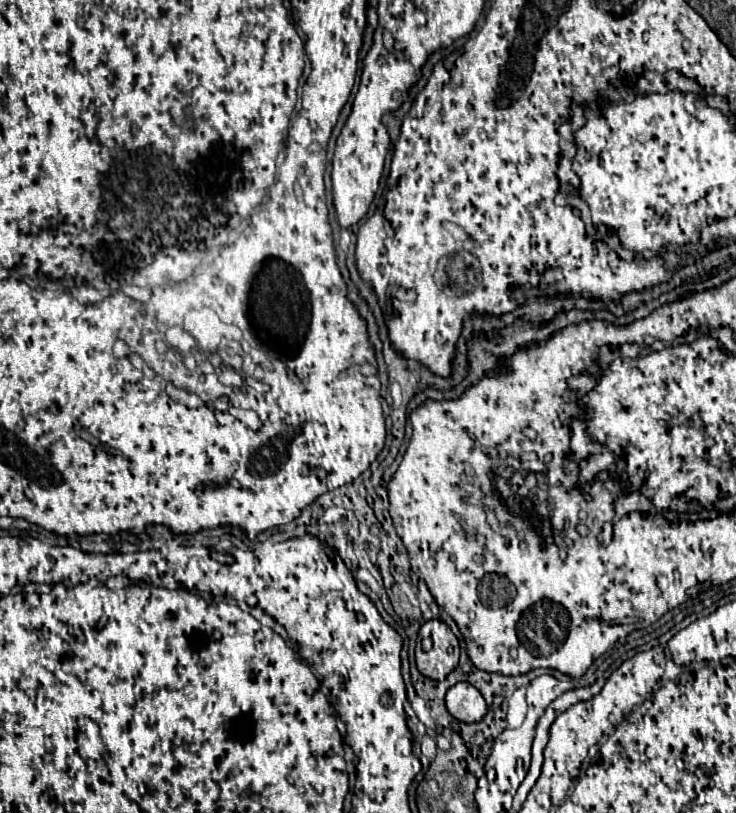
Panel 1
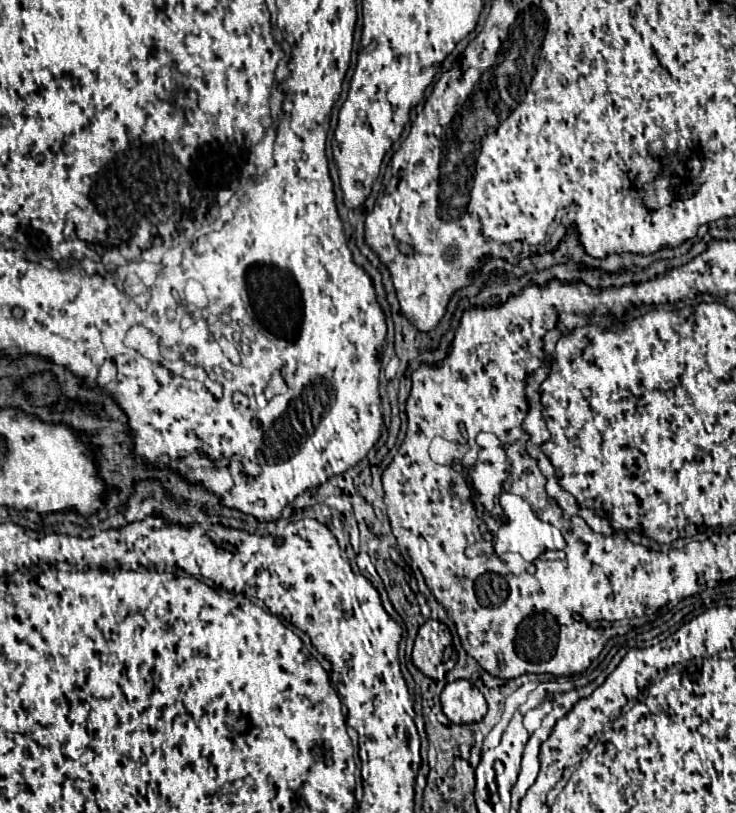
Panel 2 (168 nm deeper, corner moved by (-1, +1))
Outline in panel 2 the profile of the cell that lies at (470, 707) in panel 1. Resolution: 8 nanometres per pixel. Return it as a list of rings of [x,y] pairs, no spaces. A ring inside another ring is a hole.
[[[465,679],[447,683],[441,693],[441,707],[451,723],[475,723],[487,713],[485,697]]]

